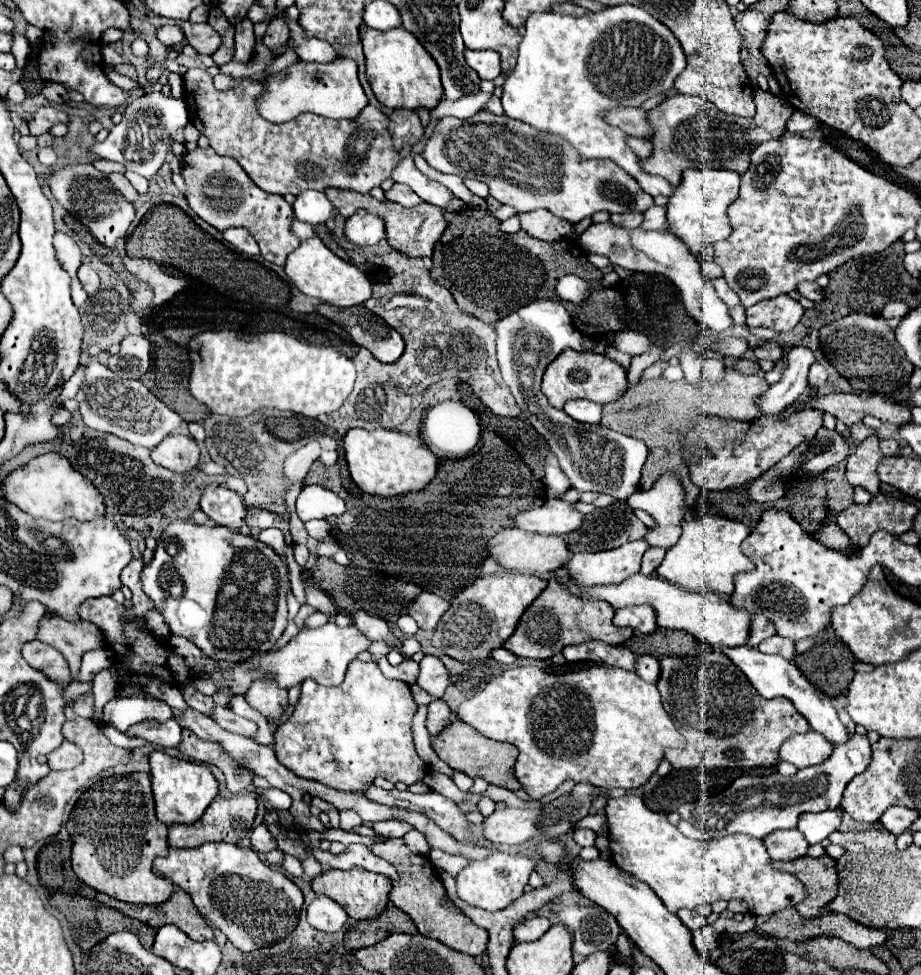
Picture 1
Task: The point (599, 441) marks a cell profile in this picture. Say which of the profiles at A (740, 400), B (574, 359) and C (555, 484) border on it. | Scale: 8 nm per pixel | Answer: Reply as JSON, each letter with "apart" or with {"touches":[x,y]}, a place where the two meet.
{"A":{"touches":[637,439]},"B":{"touches":[543,374]},"C":{"touches":[563,471]}}

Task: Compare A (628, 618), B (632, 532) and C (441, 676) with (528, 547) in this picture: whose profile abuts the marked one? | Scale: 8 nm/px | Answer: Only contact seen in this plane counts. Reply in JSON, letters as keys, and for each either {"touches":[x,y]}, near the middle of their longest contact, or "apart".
{"A":"apart","B":{"touches":[567,545]},"C":"apart"}

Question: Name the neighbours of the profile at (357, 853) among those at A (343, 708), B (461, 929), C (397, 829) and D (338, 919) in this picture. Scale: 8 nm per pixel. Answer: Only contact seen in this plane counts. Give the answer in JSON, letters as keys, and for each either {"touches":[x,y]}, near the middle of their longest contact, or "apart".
{"A":"apart","B":{"touches":[386,860]},"C":"apart","D":"apart"}

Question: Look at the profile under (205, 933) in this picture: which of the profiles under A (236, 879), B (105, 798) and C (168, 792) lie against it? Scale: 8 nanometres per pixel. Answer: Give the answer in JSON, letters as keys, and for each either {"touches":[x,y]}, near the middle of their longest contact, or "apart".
{"A":{"touches":[195,906]},"B":{"touches":[132,902]},"C":"apart"}

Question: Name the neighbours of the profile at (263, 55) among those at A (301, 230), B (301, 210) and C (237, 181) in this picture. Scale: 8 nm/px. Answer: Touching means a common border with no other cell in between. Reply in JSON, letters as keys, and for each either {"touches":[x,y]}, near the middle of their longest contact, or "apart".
{"A":"apart","B":"apart","C":"apart"}

